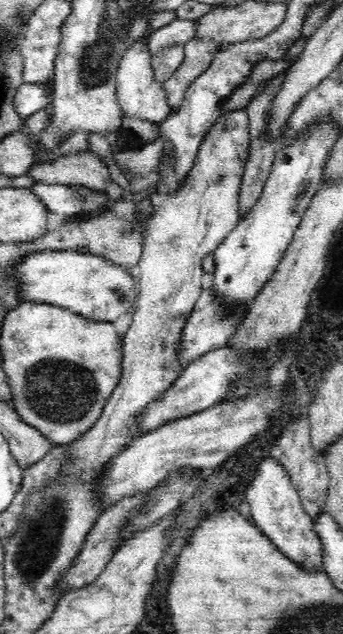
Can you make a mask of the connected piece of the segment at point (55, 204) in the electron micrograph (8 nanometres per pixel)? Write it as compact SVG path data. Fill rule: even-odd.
M36 182L29 188L32 193L36 194L36 197L44 201L50 213L60 213L67 217L80 213L92 213L94 203L78 198L78 194L68 185Z

